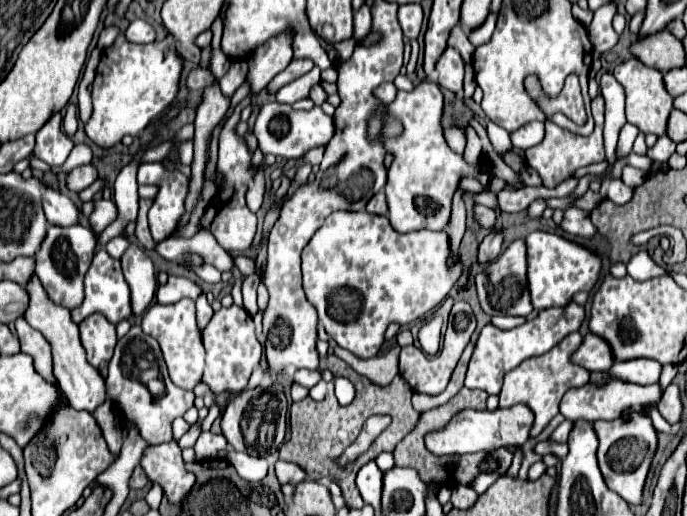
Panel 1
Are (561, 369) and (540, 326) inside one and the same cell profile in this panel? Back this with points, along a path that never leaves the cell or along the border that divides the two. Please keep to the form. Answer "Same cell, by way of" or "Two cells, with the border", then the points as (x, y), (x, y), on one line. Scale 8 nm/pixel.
Two cells, with the border (505, 378), (509, 371), (518, 367), (525, 359), (547, 353), (547, 351), (553, 349), (557, 343), (560, 343), (567, 337), (569, 333), (578, 332)

